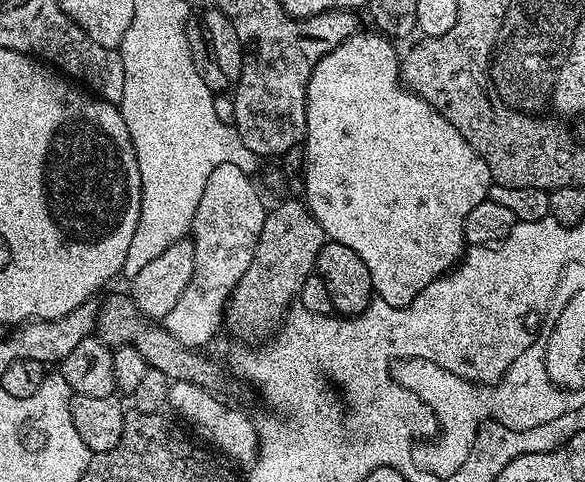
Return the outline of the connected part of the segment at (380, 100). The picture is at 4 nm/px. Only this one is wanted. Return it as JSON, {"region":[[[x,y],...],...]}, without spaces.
{"region":[[[358,32],[351,35],[347,40],[343,40],[343,44],[339,44],[339,48],[327,52],[327,56],[323,56],[323,60],[319,60],[319,64],[315,64],[305,101],[307,128],[303,143],[305,151],[303,201],[323,228],[328,241],[338,242],[346,248],[352,248],[354,252],[359,252],[359,260],[363,260],[363,264],[367,264],[367,272],[371,272],[374,295],[380,301],[392,306],[408,306],[414,298],[420,296],[429,282],[433,282],[436,278],[442,278],[461,261],[463,251],[467,246],[465,221],[471,208],[475,208],[475,204],[488,199],[491,179],[483,156],[479,156],[479,152],[475,152],[475,148],[471,148],[471,144],[467,144],[467,140],[463,140],[463,136],[459,136],[459,132],[455,132],[455,124],[443,120],[443,116],[439,116],[439,112],[435,112],[435,108],[431,108],[431,104],[427,104],[427,100],[423,100],[417,94],[405,89],[399,77],[399,50],[397,54],[396,48],[393,47],[396,45],[384,34],[372,33]]]}

